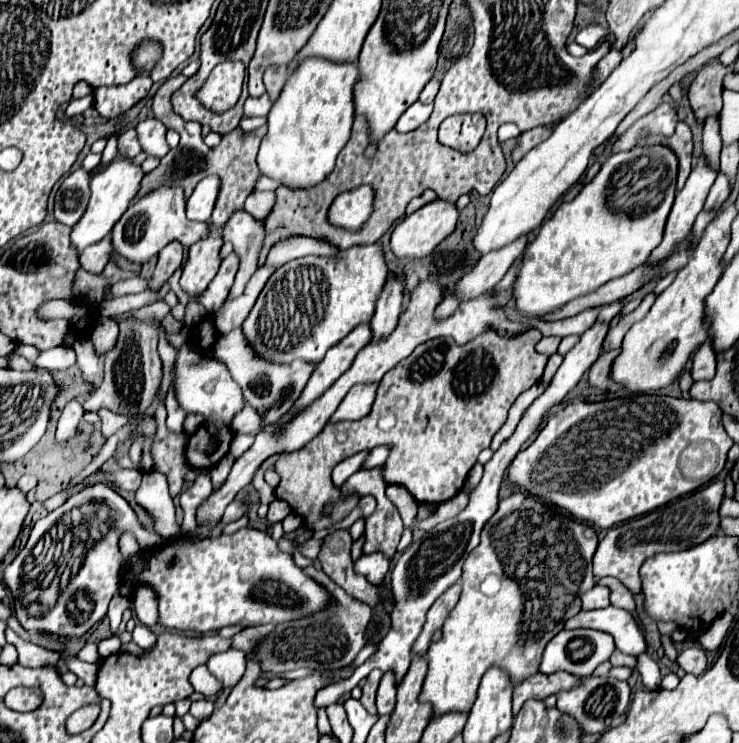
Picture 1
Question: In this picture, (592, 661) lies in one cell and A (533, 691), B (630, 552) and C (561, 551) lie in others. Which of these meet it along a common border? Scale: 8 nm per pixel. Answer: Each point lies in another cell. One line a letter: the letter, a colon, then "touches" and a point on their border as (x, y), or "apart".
A: touches (560, 670)
B: apart
C: touches (545, 646)

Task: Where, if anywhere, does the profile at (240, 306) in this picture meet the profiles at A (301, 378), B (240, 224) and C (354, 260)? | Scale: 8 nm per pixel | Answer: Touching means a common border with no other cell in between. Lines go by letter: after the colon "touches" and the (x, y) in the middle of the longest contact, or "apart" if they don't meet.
A: touches (229, 330)
B: touches (244, 287)
C: touches (258, 297)

